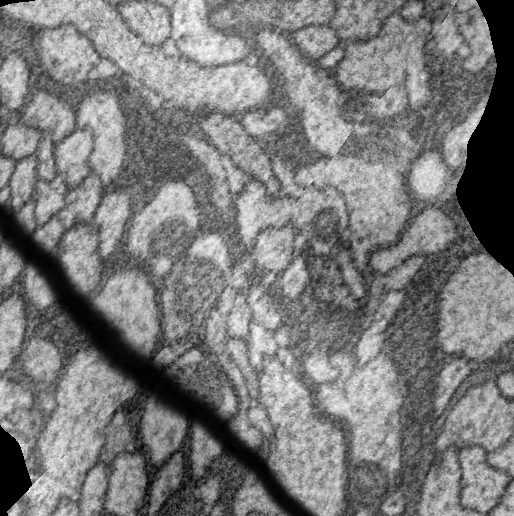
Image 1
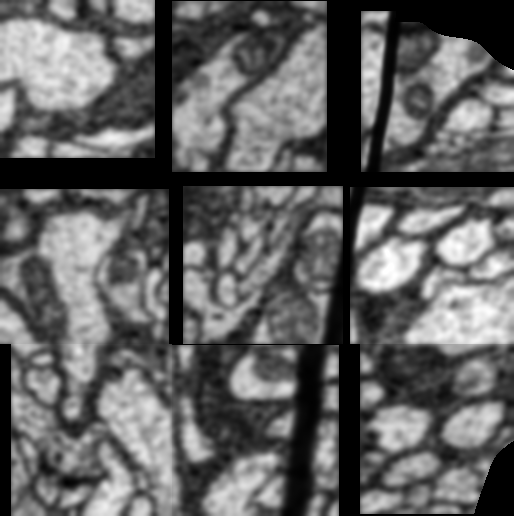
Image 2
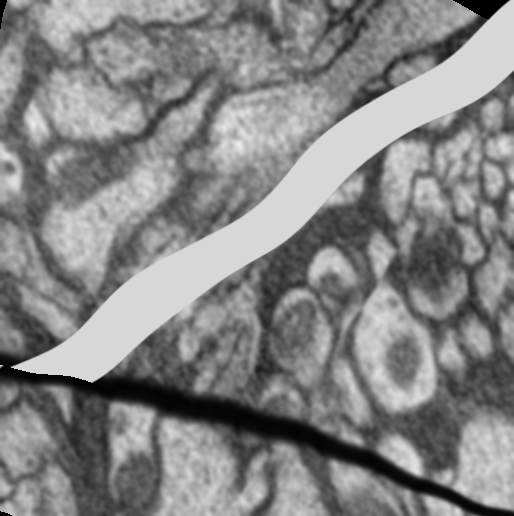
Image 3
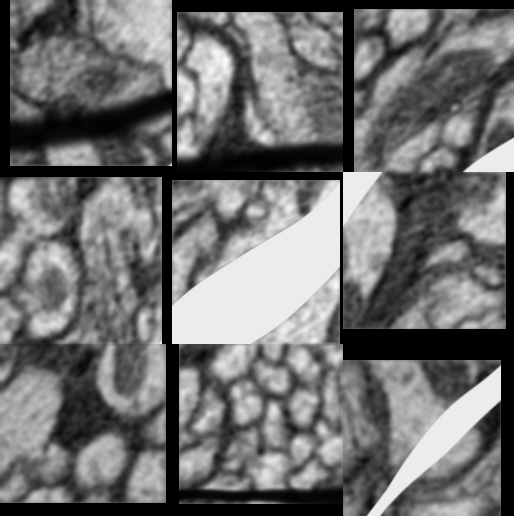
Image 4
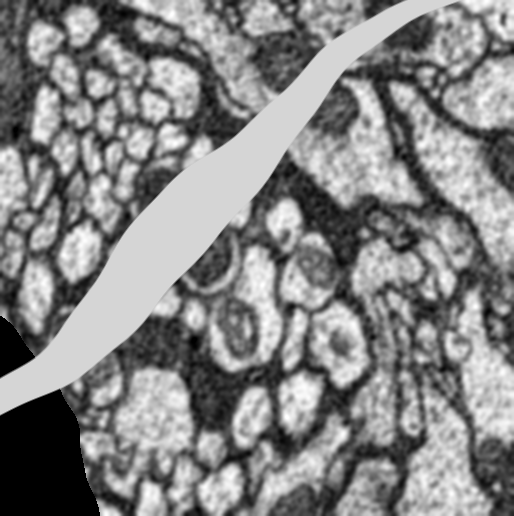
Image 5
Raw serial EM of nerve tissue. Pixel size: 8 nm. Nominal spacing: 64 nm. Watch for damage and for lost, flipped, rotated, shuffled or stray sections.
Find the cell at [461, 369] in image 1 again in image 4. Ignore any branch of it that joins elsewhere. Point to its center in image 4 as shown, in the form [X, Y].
[455, 252]

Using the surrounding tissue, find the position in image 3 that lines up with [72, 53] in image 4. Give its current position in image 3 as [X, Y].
[228, 32]

